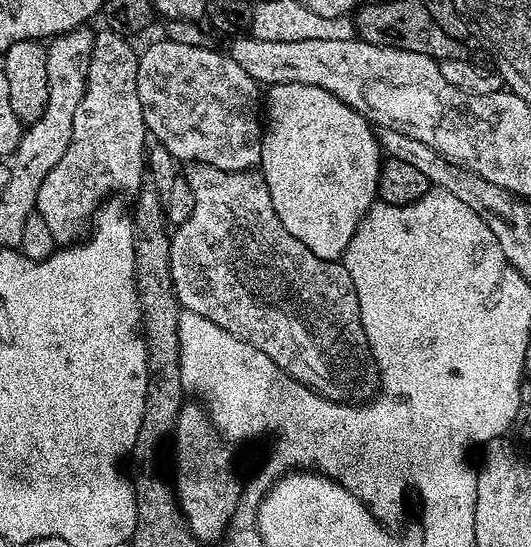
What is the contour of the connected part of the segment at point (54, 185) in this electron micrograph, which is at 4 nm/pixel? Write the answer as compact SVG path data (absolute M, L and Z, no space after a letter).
M107 27L101 30L94 39L86 91L82 95L82 103L78 103L78 111L74 111L74 133L70 139L70 147L66 147L66 155L58 159L54 171L46 175L36 200L36 212L42 215L42 219L46 219L46 227L50 227L50 235L54 235L56 244L60 247L79 242L89 232L102 202L119 194L116 193L119 189L130 188L132 181L146 173L144 137L149 136L149 131L142 119L142 103L138 103L140 58L137 50L132 50L132 45L128 42L131 40L125 34L116 33Z

